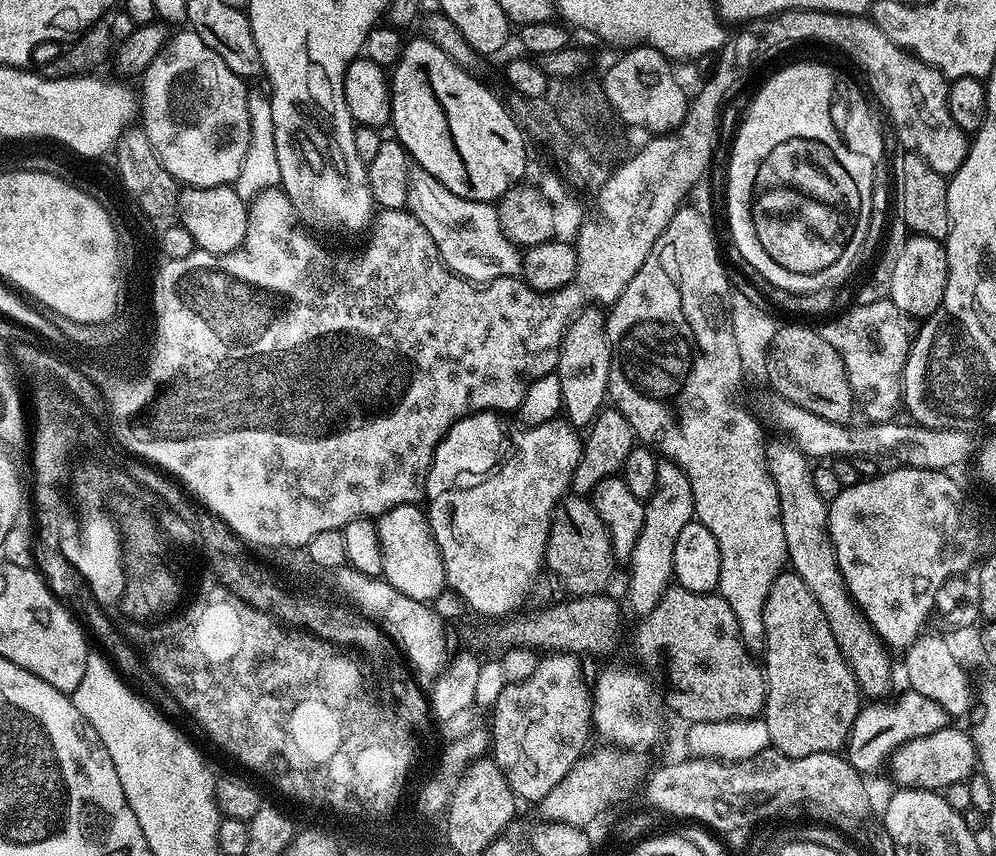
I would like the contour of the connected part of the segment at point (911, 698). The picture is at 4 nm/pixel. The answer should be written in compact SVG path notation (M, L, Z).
M904 690L893 704L884 703L888 702L865 703L854 718L852 733L848 736L846 759L863 774L869 774L883 764L885 767L886 759L905 741L929 736L950 724L950 715L943 706L924 694Z

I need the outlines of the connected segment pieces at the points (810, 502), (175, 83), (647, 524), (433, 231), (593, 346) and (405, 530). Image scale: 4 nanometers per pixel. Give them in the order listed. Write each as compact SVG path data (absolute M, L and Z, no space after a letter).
M791 442L779 443L767 445L767 465L780 499L782 534L786 534L788 564L791 571L796 572L802 582L806 582L818 606L822 606L822 614L826 614L826 622L830 622L834 642L838 642L838 650L848 661L848 668L854 674L861 693L868 698L887 697L884 695L892 688L892 660L888 657L890 652L864 617L864 611L856 605L844 587L840 567L836 565L836 551L828 533L829 501L818 498L818 490L814 490L813 465L809 457L799 452Z
M180 30L177 34L169 35L167 44L164 49L157 54L154 62L150 62L150 66L142 74L144 80L144 93L138 96L138 116L141 116L142 127L146 138L150 138L150 146L154 146L154 150L158 154L158 158L162 162L162 166L166 166L166 170L181 185L189 188L205 188L206 186L218 186L219 184L235 185L238 178L238 170L242 170L242 162L246 162L246 149L250 147L250 110L248 109L249 85L246 86L245 77L234 74L234 70L230 70L230 66L226 66L226 62L222 62L222 58L218 58L218 54L214 54L214 50L210 50L210 46L206 46L206 42L202 42L202 38L198 38L198 34L191 30Z
M667 458L656 461L656 485L654 494L644 505L642 534L632 551L630 567L632 577L628 580L628 602L634 608L647 610L656 605L658 598L670 587L673 579L674 542L683 527L695 517L694 494L690 490L687 474L676 463Z
M420 167L408 173L407 211L426 227L443 262L452 272L475 284L498 277L523 273L523 253L501 230L499 209L490 202L462 199L448 190L438 178Z
M585 307L572 317L567 330L564 331L564 340L560 344L560 357L556 363L555 373L562 382L563 415L574 426L591 425L596 415L605 407L610 374L606 316L599 307Z
M399 504L382 513L375 525L380 539L383 579L388 580L394 590L402 590L406 598L435 601L437 594L446 587L446 581L442 554L438 550L438 542L434 542L425 509L414 504Z

